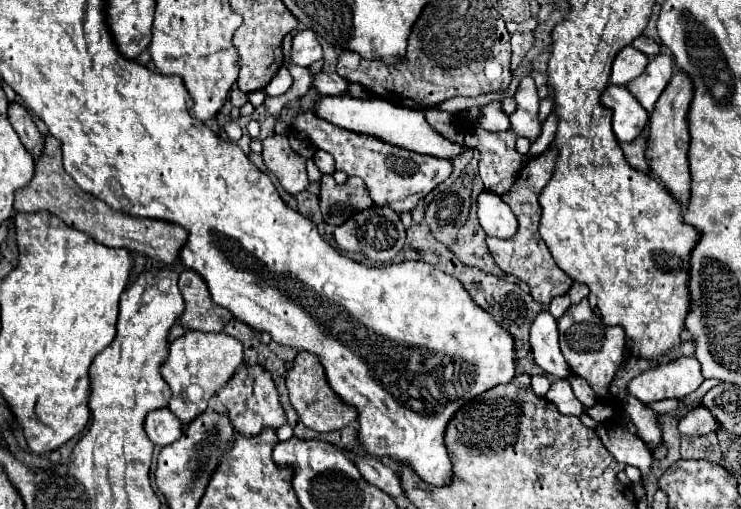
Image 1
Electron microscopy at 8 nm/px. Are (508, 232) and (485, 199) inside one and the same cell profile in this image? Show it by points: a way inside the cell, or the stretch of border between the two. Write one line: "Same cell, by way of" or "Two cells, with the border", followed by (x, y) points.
Same cell, by way of (492, 218)

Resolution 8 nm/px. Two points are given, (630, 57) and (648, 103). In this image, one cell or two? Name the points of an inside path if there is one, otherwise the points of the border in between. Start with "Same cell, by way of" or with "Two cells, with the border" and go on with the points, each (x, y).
Two cells, with the border (626, 86), (633, 79), (636, 79), (637, 77), (639, 77), (639, 75), (643, 74), (643, 71), (645, 71), (645, 69), (647, 68), (650, 58)

